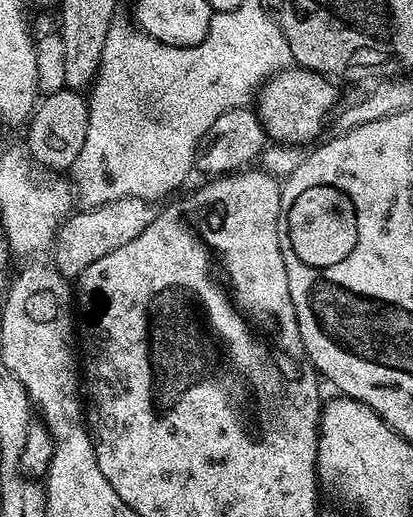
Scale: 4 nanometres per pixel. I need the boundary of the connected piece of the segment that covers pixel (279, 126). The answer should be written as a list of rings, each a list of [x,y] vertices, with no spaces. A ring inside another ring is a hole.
[[[290,65],[284,71],[276,71],[255,96],[255,110],[266,136],[273,143],[312,144],[312,139],[320,133],[325,118],[329,114],[330,118],[338,106],[337,87],[338,84],[334,80],[308,71],[305,67]]]

